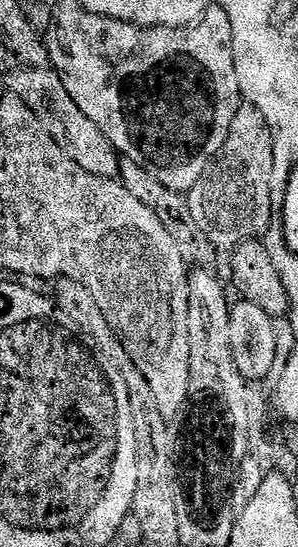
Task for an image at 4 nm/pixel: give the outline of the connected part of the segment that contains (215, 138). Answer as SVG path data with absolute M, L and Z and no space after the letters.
M220 17L220 19L215 19L212 23L209 21L204 22L202 25L192 26L190 29L177 29L177 28L167 28L167 27L138 27L133 24L126 24L123 27L105 27L105 59L125 59L125 115L123 115L123 125L115 125L115 119L111 119L113 121L113 125L101 125L101 123L97 124L97 121L93 121L93 125L97 127L101 131L101 133L105 133L105 137L107 140L112 143L119 152L120 156L124 160L129 162L135 162L137 165L141 167L141 169L145 169L146 173L149 173L149 176L155 178L157 182L161 185L168 188L168 190L172 192L182 192L188 193L193 189L195 185L197 185L197 181L201 180L202 174L205 173L206 167L203 166L203 163L209 165L210 162L214 161L214 157L218 154L219 150L225 145L226 138L229 137L230 133L230 123L233 121L234 113L238 110L241 104L241 92L239 89L239 78L235 73L235 62L233 61L233 53L231 52L231 37L230 37L230 29L231 29L231 21L226 17Z

